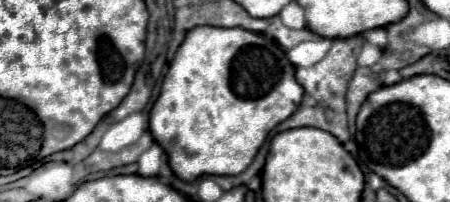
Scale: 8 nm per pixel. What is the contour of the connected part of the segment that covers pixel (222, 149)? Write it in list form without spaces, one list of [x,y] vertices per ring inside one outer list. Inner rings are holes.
[[[197,26],[179,46],[163,78],[161,94],[151,108],[149,128],[169,154],[169,166],[181,180],[193,182],[199,176],[233,176],[241,174],[253,162],[267,134],[287,120],[299,108],[301,100],[303,88],[295,80],[295,66],[273,38],[243,28]]]

